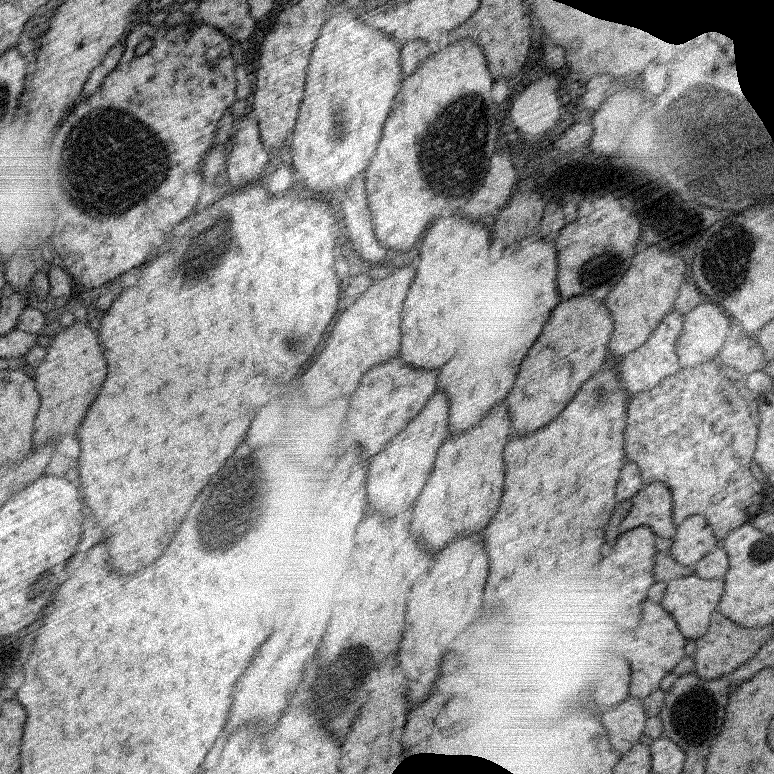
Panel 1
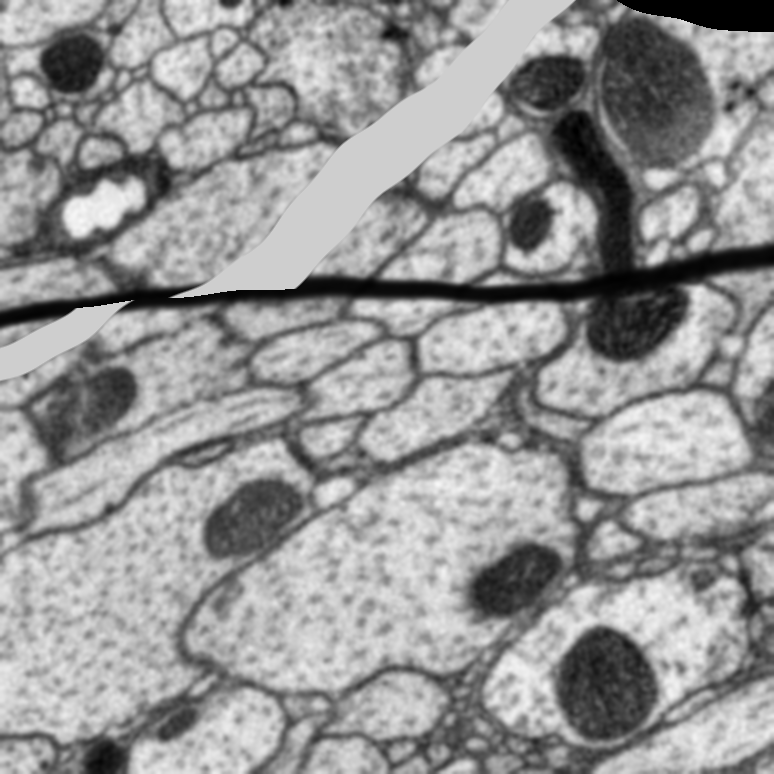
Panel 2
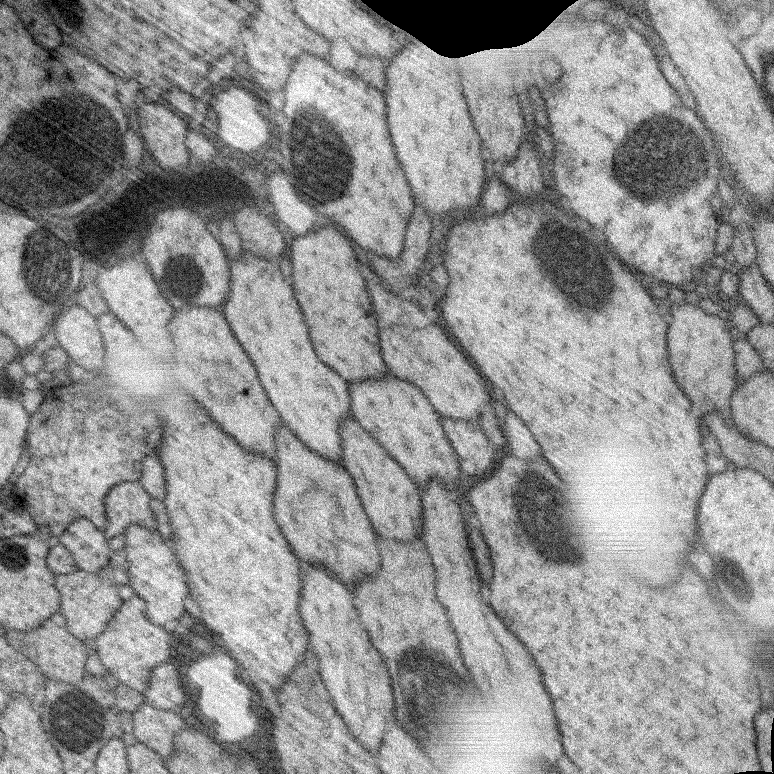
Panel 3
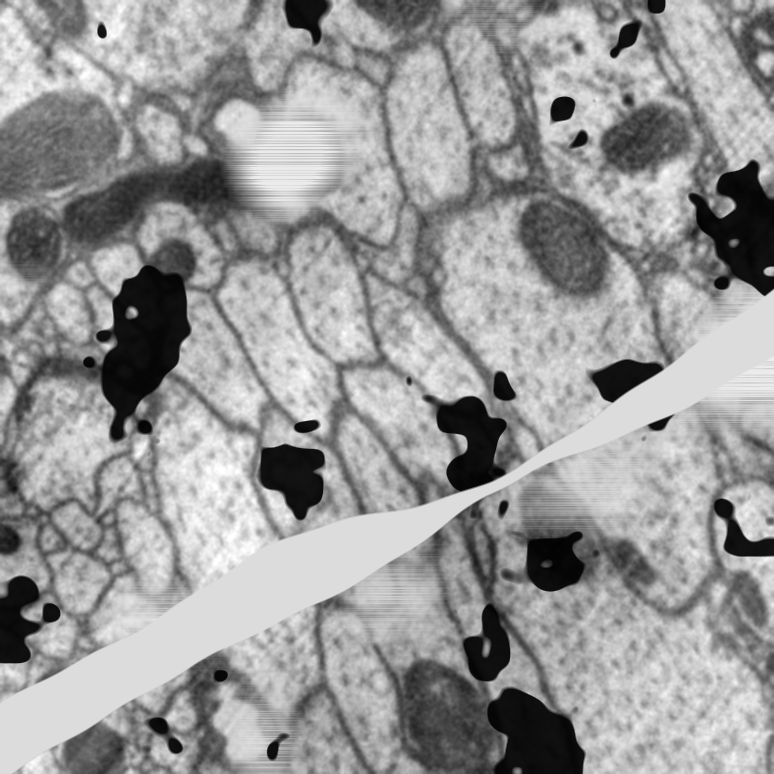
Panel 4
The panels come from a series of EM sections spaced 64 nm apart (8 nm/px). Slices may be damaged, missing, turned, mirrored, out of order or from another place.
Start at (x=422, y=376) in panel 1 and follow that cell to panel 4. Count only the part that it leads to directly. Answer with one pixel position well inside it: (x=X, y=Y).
(x=397, y=409)

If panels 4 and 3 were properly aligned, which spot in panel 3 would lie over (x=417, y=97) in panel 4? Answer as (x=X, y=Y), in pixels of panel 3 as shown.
(x=425, y=112)

